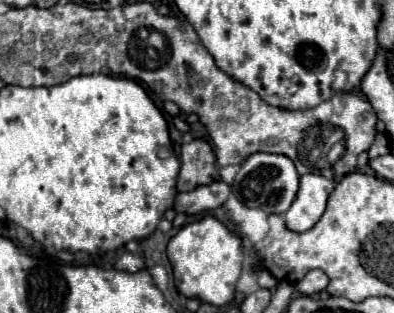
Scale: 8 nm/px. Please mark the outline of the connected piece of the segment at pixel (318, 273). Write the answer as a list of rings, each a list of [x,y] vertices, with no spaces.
[[[313,269],[313,271],[309,271],[303,279],[299,279],[299,281],[295,283],[295,287],[297,287],[299,293],[313,297],[313,295],[317,295],[319,291],[323,291],[323,289],[327,287],[327,283],[329,283],[329,277],[327,277],[321,269]]]

